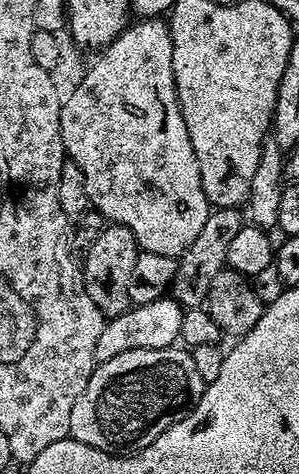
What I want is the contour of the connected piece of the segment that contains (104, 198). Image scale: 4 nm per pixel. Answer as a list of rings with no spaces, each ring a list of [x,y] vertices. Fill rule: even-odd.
[[[141,18],[130,23],[121,35],[117,36],[105,48],[100,49],[98,56],[101,57],[86,70],[85,77],[74,86],[73,93],[62,99],[59,126],[61,127],[66,157],[73,160],[75,166],[79,166],[79,170],[83,170],[83,178],[87,181],[89,203],[95,211],[105,216],[108,223],[127,226],[131,230],[131,234],[135,234],[140,251],[180,258],[189,249],[191,242],[195,242],[195,238],[199,238],[199,230],[203,230],[203,222],[207,222],[211,205],[199,187],[195,150],[191,146],[191,138],[187,134],[187,126],[183,122],[183,114],[177,101],[177,87],[171,66],[172,49],[173,43],[169,37],[169,26],[164,19]]]

